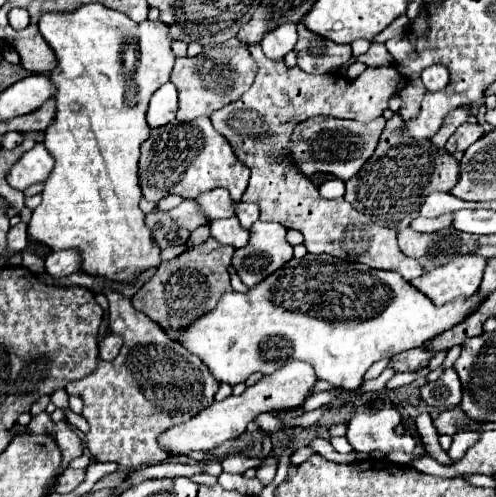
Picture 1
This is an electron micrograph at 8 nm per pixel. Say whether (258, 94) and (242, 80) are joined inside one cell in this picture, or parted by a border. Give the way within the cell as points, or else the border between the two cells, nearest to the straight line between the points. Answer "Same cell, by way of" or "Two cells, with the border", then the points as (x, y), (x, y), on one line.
Two cells, with the border (210, 117), (212, 112), (238, 100), (254, 83), (258, 67), (247, 45)

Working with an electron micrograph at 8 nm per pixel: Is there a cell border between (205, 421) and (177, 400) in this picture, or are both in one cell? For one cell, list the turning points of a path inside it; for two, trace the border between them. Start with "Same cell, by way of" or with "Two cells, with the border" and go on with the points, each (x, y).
Two cells, with the border (160, 437), (164, 430), (191, 420), (196, 414), (205, 410), (215, 401)

